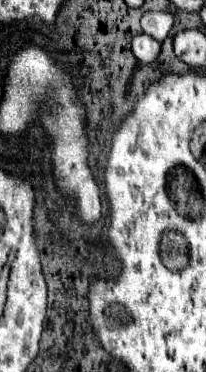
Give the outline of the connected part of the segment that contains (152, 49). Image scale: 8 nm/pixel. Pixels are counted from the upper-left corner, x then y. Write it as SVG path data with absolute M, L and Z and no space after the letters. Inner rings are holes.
M140 33L132 39L132 53L140 63L152 63L160 55L160 43L146 33Z

